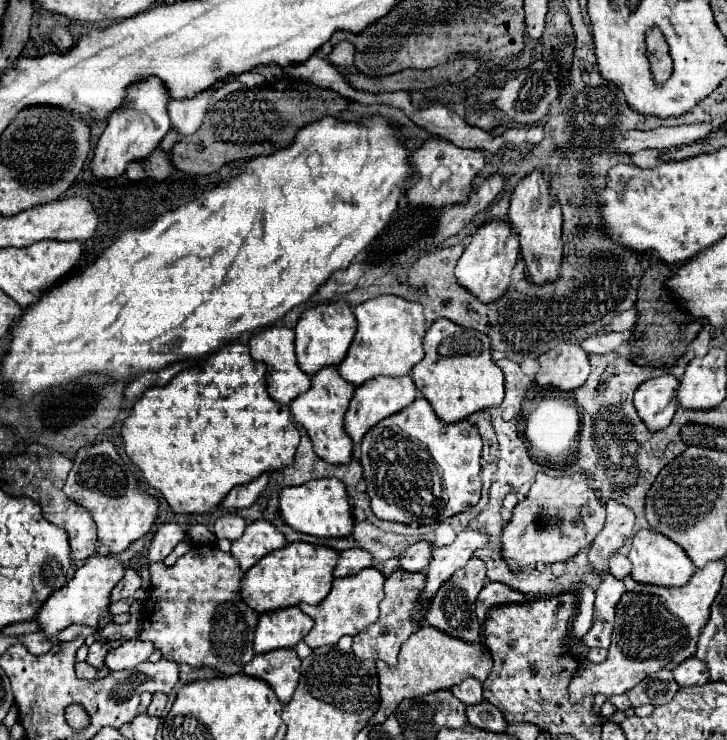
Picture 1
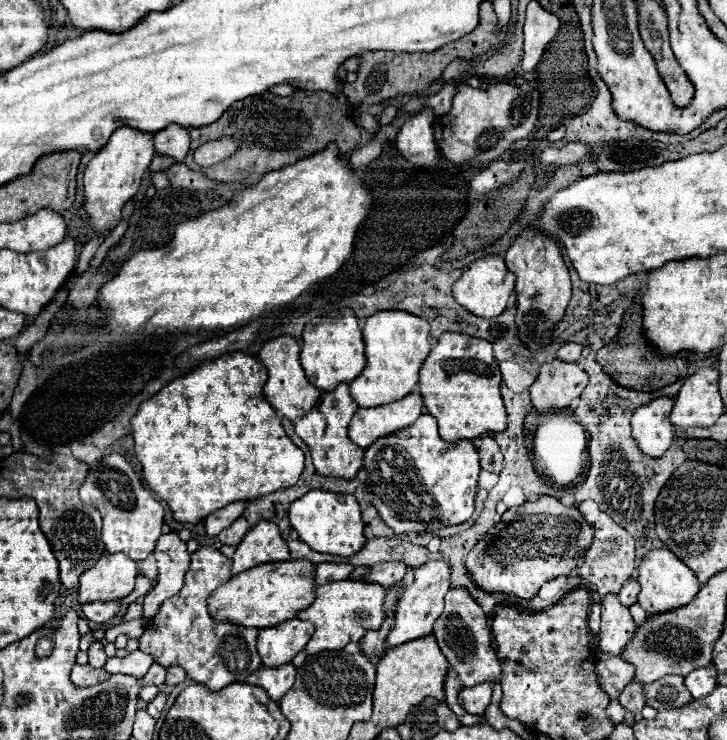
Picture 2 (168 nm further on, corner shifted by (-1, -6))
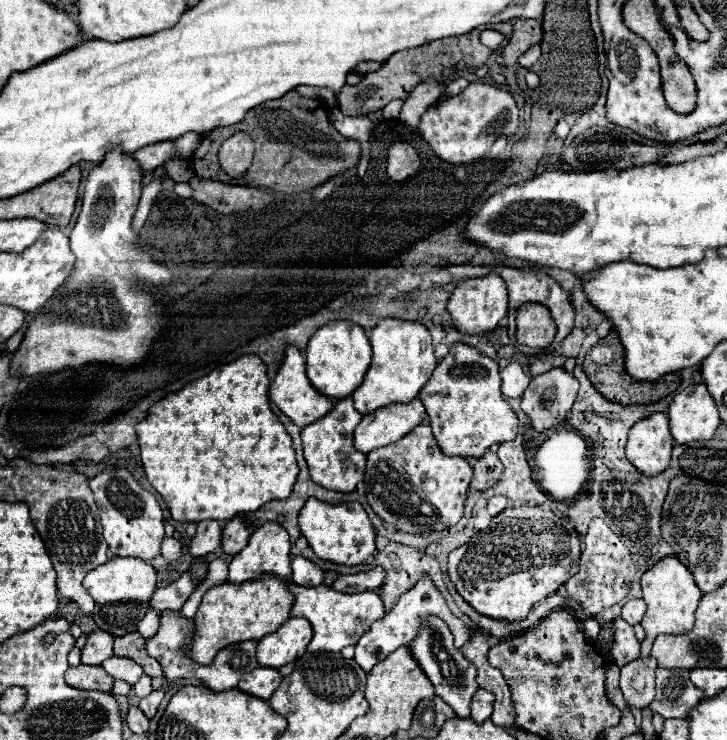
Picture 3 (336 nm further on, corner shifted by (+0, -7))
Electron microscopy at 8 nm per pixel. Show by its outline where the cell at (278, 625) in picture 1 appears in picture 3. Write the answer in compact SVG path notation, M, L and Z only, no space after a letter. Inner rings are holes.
M289 618L277 632L267 634L257 644L257 662L269 668L281 668L303 656L313 630L305 618Z

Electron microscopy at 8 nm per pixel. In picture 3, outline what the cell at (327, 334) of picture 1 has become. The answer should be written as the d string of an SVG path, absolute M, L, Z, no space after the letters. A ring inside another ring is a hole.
M337 320L319 328L307 346L307 378L333 400L351 396L363 382L371 364L371 344L365 330L351 320Z

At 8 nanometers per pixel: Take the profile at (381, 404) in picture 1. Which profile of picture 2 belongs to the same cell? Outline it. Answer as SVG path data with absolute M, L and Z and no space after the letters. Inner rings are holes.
M412 391L406 397L386 405L370 409L360 407L348 425L348 437L358 447L366 449L378 437L408 427L418 419L420 413L422 413L422 397L418 391Z

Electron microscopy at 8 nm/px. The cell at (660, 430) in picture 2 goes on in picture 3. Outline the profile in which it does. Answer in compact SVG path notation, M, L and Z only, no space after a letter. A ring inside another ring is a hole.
M651 414L647 420L635 424L625 446L627 460L643 476L657 476L671 460L671 434L667 432L667 416Z

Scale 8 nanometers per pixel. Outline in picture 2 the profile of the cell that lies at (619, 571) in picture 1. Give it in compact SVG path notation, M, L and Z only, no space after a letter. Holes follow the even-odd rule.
M628 579L628 581L622 585L622 589L620 589L620 593L618 593L618 599L620 599L626 607L630 607L630 605L636 601L638 591L640 591L638 581L636 581L636 579Z

